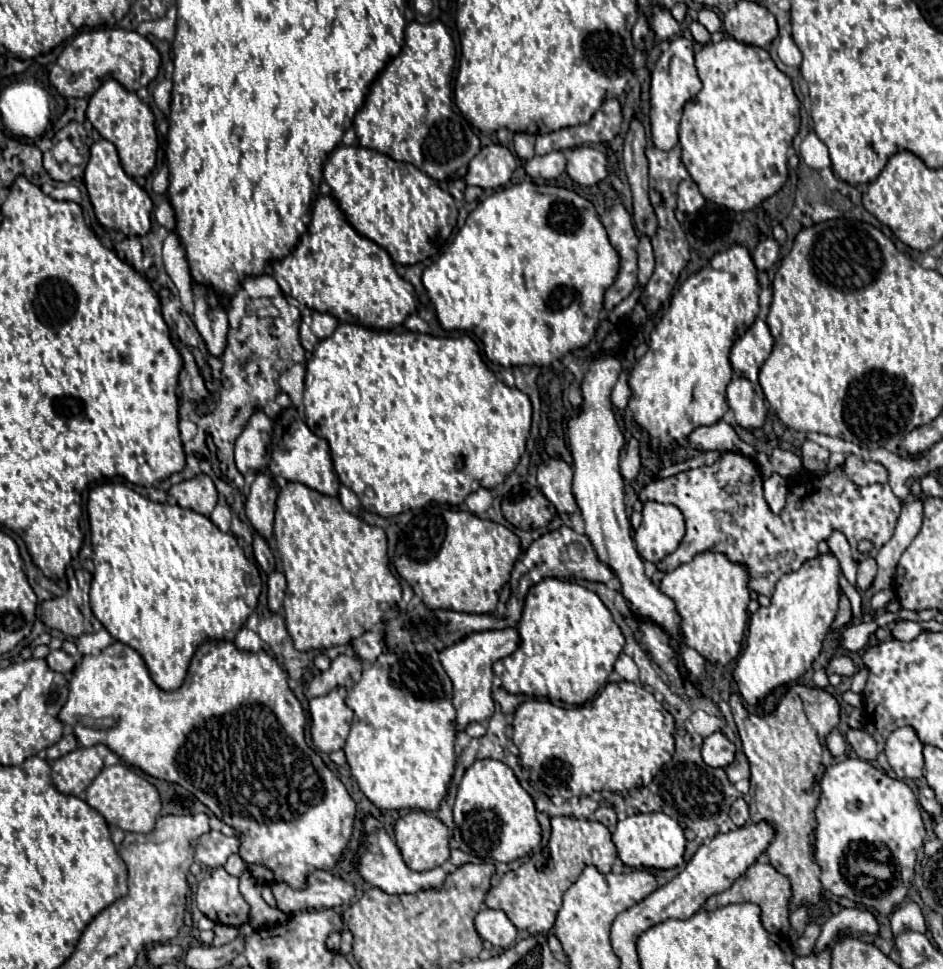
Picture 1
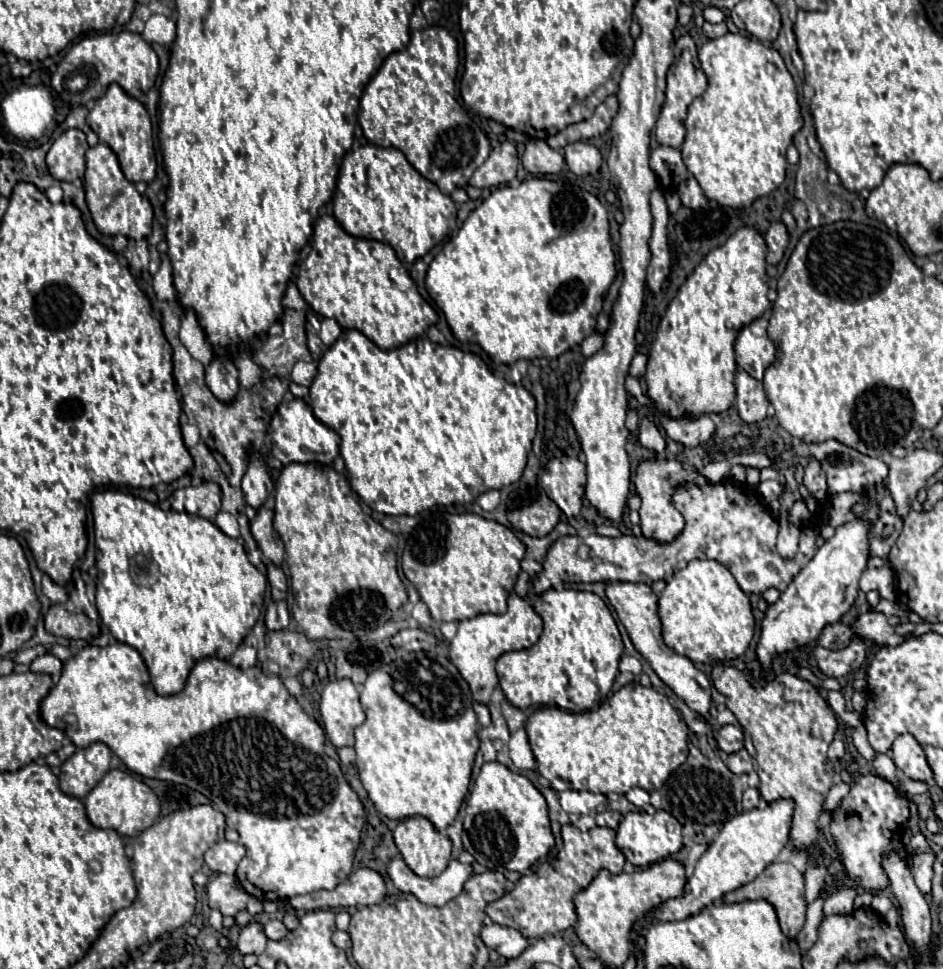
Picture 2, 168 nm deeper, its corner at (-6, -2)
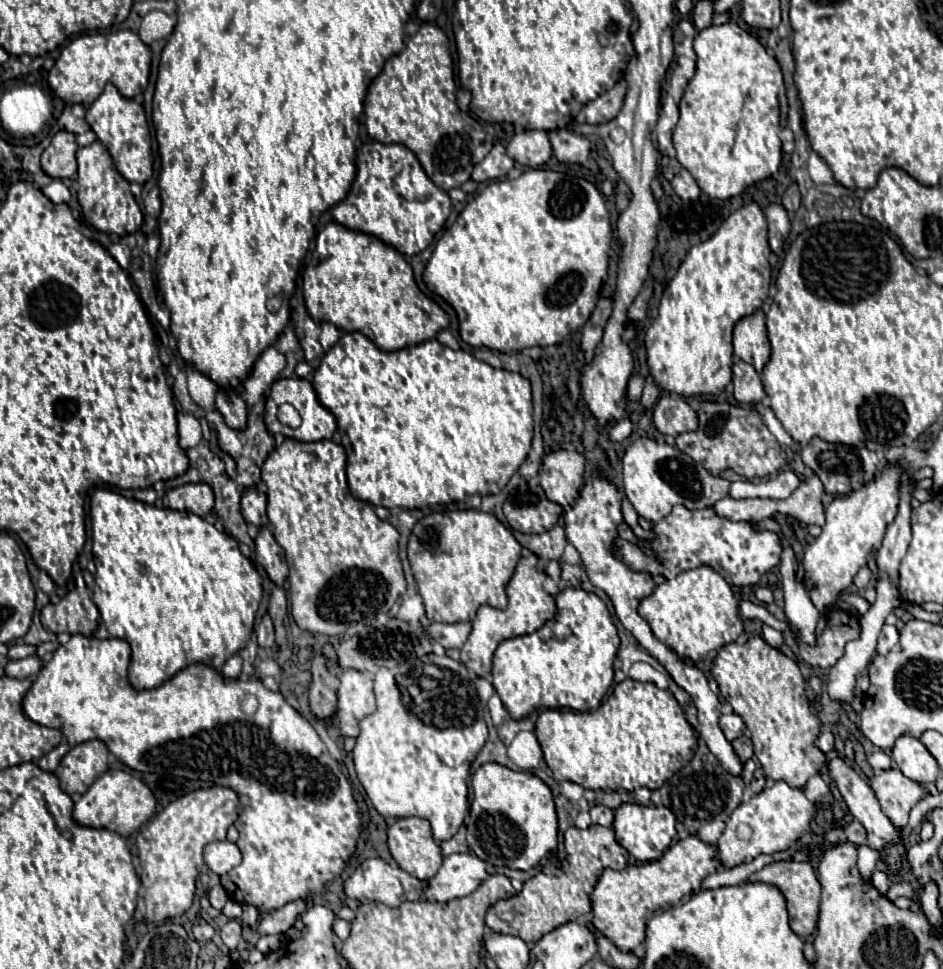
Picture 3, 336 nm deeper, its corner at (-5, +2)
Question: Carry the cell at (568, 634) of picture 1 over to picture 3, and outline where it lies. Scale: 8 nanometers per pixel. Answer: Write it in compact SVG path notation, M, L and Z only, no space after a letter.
M567 588L555 598L555 602L557 612L553 620L545 622L533 634L503 640L493 654L493 688L513 720L521 720L537 708L571 708L579 712L595 710L613 682L613 660L619 648L619 636L603 600L593 592Z

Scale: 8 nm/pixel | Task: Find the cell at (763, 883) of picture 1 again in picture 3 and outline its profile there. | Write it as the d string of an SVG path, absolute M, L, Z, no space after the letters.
M781 860L773 862L759 872L749 876L751 882L767 882L777 886L787 900L787 910L789 910L789 924L795 934L801 938L809 938L815 928L817 928L817 918L819 918L819 898L821 898L821 884L815 876L815 870L809 862L793 862L793 860Z

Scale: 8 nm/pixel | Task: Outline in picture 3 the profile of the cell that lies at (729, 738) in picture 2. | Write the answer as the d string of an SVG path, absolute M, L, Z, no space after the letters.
M735 712L723 714L721 720L719 720L719 726L721 726L721 730L723 730L723 734L725 734L725 738L729 742L733 742L735 738L739 738L743 734L743 730L745 730L745 724L743 724L741 716L735 714Z

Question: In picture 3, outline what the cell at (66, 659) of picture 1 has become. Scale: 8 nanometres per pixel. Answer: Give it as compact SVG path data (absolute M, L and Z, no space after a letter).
M27 656L23 660L11 660L5 664L5 676L11 678L35 678L41 670L43 662L39 656Z

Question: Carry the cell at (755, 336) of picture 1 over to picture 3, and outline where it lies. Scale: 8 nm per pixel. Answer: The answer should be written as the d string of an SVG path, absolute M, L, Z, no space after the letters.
M757 310L745 318L741 318L733 328L733 352L743 362L755 366L757 372L763 370L765 362L771 354L771 344L765 328L765 314Z

